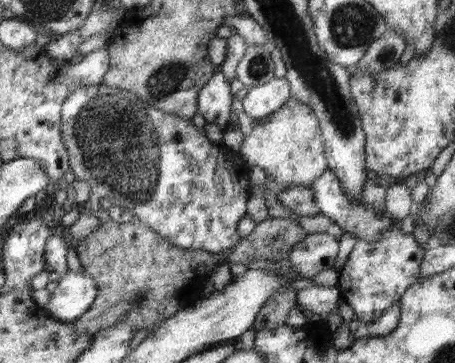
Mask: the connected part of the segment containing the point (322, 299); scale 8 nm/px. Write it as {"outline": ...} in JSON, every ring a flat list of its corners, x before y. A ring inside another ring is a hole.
{"outline":[[305,287,304,289,296,290,297,305,301,304,314,314,316,320,329,311,333,311,343,301,341,292,337,287]]}

